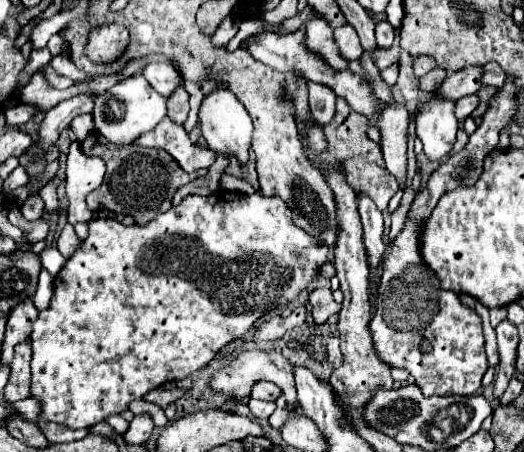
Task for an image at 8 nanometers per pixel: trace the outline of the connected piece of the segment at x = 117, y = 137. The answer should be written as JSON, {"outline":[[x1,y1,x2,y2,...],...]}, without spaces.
{"outline":[[134,75,124,81,118,81,112,89,98,95,94,101,92,117,94,117,94,129,102,137,106,137,118,147,124,147,134,143,140,135,154,129,166,117,166,97,154,93,154,89,150,89,150,83,142,75]]}

